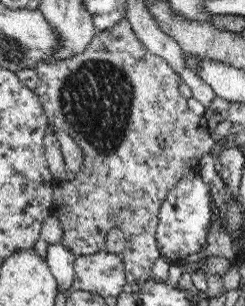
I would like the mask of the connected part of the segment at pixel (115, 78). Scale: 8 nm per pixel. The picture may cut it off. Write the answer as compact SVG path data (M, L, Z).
M123 18L121 21L118 21L111 29L97 32L83 53L65 60L38 64L35 67L35 71L40 77L40 85L38 85L35 91L42 102L42 107L48 116L49 123L55 125L56 129L70 134L70 137L76 141L78 146L82 148L82 152L84 152L83 166L81 170L75 174L74 181L60 181L60 185L54 188L53 215L60 218L62 229L64 230L64 237L62 238L61 244L68 247L78 258L81 256L89 257L92 253L96 253L100 249L105 249L108 231L110 231L112 227L119 227L125 233L126 239L123 262L127 283L131 284L134 283L134 281L137 281L139 284L144 283L148 277L153 275L152 266L161 256L156 239L156 230L157 223L159 222L159 209L162 202L168 193L170 193L170 190L174 188L185 175L190 175L190 173L198 169L199 162L204 155L209 154L211 150L215 150L215 152L219 154L221 151L220 144L215 143L211 134L208 132L208 124L204 115L198 115L188 107L187 99L180 93L180 75L169 66L163 57L150 52L138 41L127 19Z

